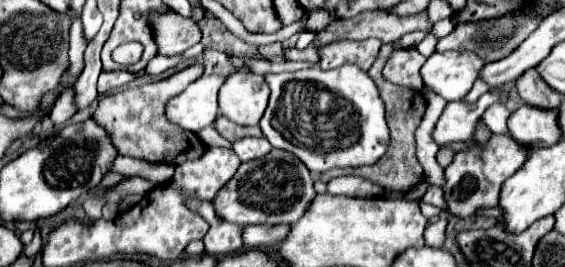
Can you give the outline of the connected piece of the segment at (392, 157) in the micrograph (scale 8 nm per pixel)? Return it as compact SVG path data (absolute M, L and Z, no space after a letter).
M383 45L381 47L381 53L377 55L377 61L367 71L369 77L379 87L381 99L385 101L385 119L387 119L387 125L391 129L389 149L387 149L387 153L375 165L355 167L355 169L337 169L337 173L323 173L321 179L325 183L329 179L333 179L333 177L339 177L339 175L361 175L361 177L369 179L371 183L379 183L379 187L383 187L383 189L403 191L403 189L411 189L413 185L417 185L417 183L423 181L423 169L421 169L421 165L419 165L419 161L415 157L415 137L413 137L413 133L415 133L415 129L421 123L421 117L425 113L425 101L423 101L421 93L411 91L411 89L405 89L405 87L399 87L399 85L393 85L393 83L389 83L389 81L383 79L381 69L383 69L383 65L385 65L385 61L387 61L387 57L389 57L391 51L393 51L391 45Z

